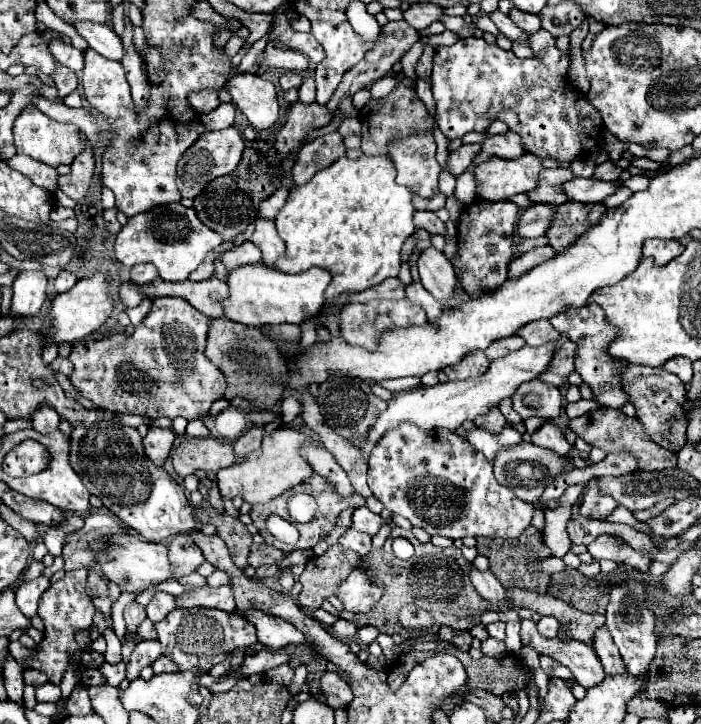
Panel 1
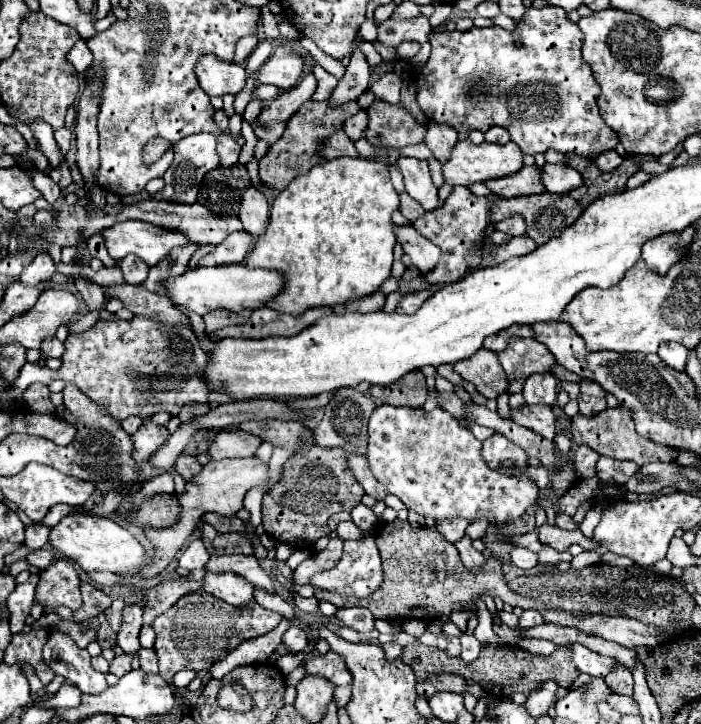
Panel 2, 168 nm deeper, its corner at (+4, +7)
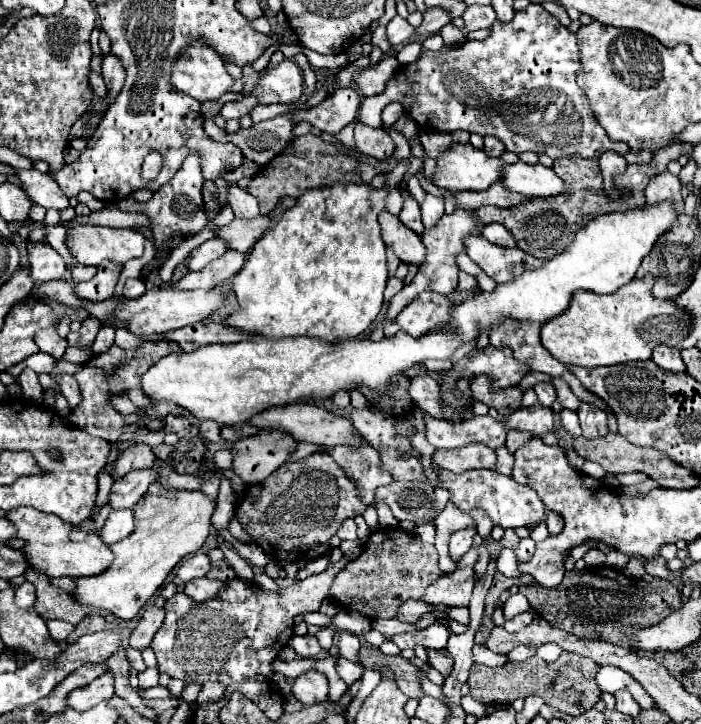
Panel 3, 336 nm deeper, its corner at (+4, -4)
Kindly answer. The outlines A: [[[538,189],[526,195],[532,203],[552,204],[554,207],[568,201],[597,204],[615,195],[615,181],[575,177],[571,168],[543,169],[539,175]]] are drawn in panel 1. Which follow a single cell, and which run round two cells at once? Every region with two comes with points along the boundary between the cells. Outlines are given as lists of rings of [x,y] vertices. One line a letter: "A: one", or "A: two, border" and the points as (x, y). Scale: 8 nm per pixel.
A: two, border (576, 177), (573, 177), (563, 185), (564, 192), (570, 200)

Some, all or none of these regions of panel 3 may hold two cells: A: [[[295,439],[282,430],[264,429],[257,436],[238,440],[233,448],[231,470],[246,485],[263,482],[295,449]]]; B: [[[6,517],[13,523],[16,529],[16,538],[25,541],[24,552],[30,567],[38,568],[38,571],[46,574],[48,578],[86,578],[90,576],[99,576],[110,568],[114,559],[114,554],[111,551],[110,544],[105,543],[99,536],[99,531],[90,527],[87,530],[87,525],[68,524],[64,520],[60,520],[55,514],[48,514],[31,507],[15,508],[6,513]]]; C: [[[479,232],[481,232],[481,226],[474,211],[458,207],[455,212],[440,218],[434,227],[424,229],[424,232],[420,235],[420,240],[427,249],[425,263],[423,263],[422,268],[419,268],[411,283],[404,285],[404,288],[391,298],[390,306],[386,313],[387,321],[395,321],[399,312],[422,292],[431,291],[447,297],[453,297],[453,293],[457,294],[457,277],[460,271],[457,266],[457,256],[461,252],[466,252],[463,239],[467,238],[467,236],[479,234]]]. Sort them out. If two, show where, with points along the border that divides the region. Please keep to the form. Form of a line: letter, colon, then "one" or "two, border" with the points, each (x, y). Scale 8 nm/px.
A: one
B: one
C: one

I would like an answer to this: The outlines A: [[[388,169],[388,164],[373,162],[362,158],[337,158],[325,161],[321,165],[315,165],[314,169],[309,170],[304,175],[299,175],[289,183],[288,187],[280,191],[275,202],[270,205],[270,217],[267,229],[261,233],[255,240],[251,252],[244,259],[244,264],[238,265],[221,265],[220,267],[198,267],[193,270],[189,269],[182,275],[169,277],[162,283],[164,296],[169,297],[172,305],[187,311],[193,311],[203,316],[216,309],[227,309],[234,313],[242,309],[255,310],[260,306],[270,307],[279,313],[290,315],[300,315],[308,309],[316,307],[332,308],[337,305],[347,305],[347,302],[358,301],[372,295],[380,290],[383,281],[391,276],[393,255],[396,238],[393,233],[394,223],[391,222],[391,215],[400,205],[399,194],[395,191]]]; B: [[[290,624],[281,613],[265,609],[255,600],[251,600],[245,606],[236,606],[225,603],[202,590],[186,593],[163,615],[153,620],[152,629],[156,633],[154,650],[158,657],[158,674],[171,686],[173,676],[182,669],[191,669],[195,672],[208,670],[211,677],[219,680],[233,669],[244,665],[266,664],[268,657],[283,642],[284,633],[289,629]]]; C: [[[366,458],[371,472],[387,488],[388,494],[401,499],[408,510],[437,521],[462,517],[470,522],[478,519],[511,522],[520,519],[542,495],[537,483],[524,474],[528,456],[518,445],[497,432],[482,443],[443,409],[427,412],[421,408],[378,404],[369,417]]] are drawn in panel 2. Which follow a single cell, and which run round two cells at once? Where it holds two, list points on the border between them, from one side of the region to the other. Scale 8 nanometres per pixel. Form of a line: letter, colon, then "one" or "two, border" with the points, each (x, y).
A: two, border (244, 264), (250, 268), (259, 267), (276, 270), (284, 279), (283, 287), (263, 305)
B: two, border (283, 619), (271, 630), (243, 640), (223, 658), (217, 660), (208, 670)
C: two, border (482, 443), (479, 450), (480, 455), (491, 468), (511, 475), (524, 474)

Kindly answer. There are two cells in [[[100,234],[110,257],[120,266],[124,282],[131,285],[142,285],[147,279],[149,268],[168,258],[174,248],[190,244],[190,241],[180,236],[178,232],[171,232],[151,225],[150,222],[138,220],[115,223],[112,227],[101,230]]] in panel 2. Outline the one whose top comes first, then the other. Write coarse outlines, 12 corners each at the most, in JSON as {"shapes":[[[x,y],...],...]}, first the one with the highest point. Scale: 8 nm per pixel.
{"shapes":[[[127,220],[101,230],[115,262],[129,254],[149,268],[190,241]],[[129,254],[117,264],[125,283],[142,285],[149,265]]]}

